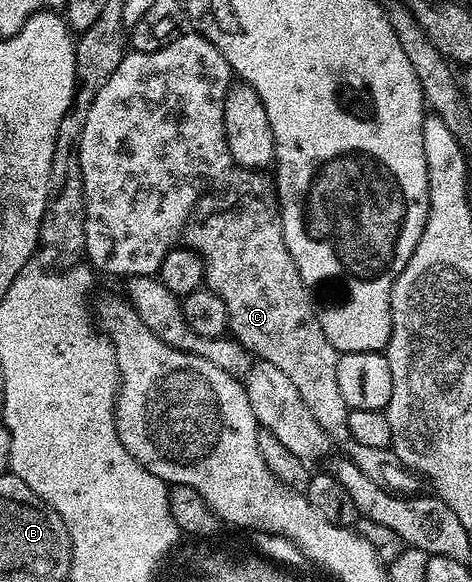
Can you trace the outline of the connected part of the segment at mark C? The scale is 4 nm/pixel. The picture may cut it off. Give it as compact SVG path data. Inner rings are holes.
M247 171L239 176L243 177L237 178L228 187L227 193L220 197L200 197L185 230L186 248L192 249L203 260L203 280L206 288L225 299L225 311L229 311L230 336L238 341L248 354L254 355L260 361L273 363L273 367L281 367L281 371L289 375L293 387L297 387L301 399L305 399L305 407L309 407L313 419L321 423L332 442L337 443L338 448L340 445L343 448L340 450L346 457L357 467L361 467L361 471L365 471L365 475L369 475L373 483L390 493L398 493L400 497L416 496L422 490L419 488L425 485L420 474L403 465L391 448L365 447L365 443L357 443L357 439L351 437L347 422L349 410L341 395L341 387L337 384L340 352L333 347L333 343L329 343L329 339L325 339L325 331L321 331L321 323L315 314L315 302L301 279L297 263L293 263L293 255L289 255L285 247L283 216L279 214L279 194L274 180L263 171Z

